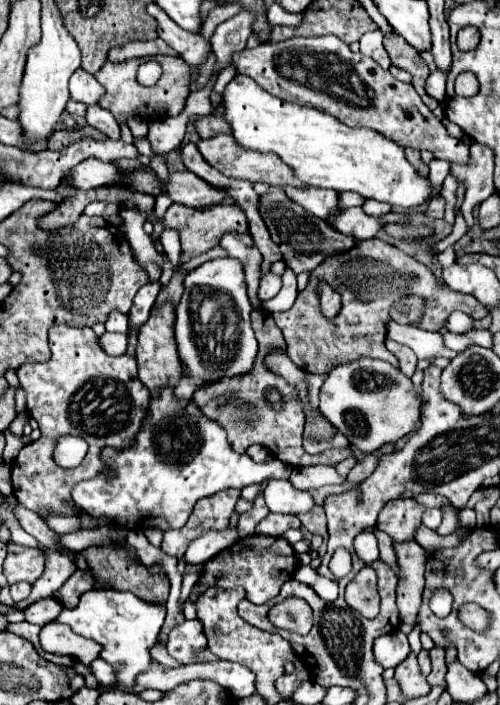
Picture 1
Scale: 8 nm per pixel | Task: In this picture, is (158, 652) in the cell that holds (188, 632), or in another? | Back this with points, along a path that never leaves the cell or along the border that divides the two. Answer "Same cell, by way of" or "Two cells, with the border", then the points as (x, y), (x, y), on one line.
Two cells, with the border (166, 648), (169, 652), (169, 655), (172, 658), (177, 659), (177, 661), (180, 661), (180, 663), (183, 663), (184, 666)

